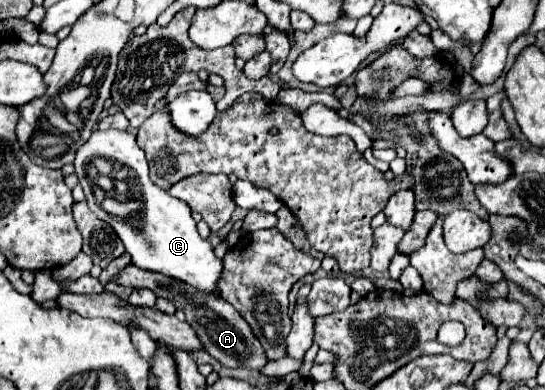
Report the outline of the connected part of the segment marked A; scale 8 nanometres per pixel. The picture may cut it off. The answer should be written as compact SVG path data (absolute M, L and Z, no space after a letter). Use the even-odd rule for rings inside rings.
M134 264L126 266L114 278L110 278L110 282L120 284L124 288L150 288L156 296L162 296L162 298L174 302L174 306L186 314L186 320L198 332L198 338L202 340L204 350L212 358L216 358L220 364L224 364L228 368L246 366L246 368L260 370L268 362L266 354L262 352L262 344L250 332L250 326L246 324L246 320L236 312L234 306L230 306L220 296L198 296L198 292L194 292L194 288L188 288L188 284L176 284L176 280L158 276L158 272L146 272Z

